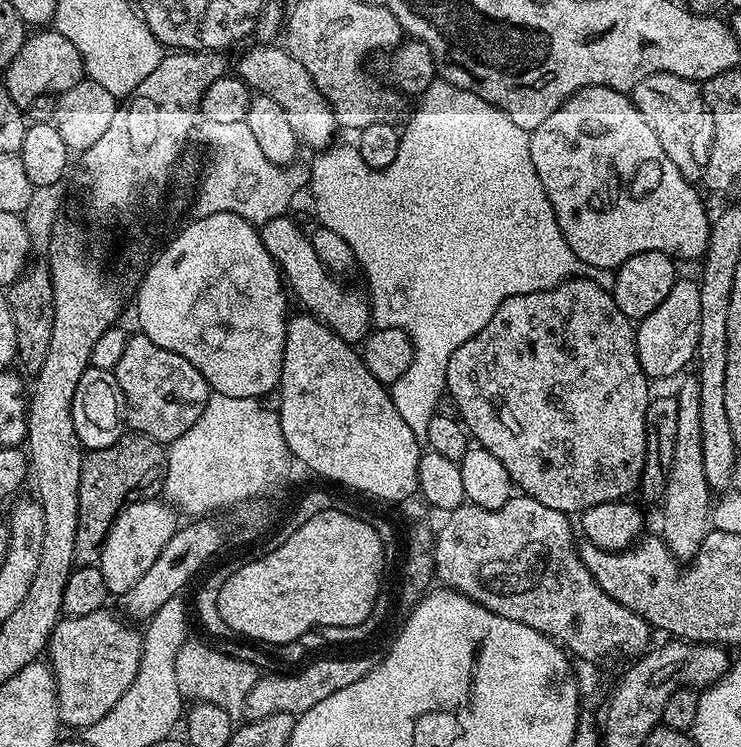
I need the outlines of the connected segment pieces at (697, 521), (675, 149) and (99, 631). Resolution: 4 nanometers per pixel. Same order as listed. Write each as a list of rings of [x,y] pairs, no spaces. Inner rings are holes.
[[[685,375],[680,389],[674,392],[678,402],[678,438],[674,442],[674,458],[668,475],[668,485],[662,497],[664,503],[664,532],[662,539],[680,562],[691,562],[710,531],[714,507],[714,492],[706,482],[702,466],[702,426],[700,425],[700,381],[695,375]]]
[[[655,72],[631,88],[630,99],[642,118],[650,122],[650,130],[658,134],[662,150],[672,154],[670,158],[674,158],[674,166],[678,166],[689,182],[699,181],[708,166],[708,150],[712,143],[712,115],[701,85],[695,80],[678,78],[674,74]]]
[[[108,611],[61,618],[48,640],[46,660],[56,680],[56,707],[60,710],[61,725],[68,727],[69,724],[77,730],[94,726],[98,718],[106,718],[114,710],[118,698],[130,690],[130,682],[138,674],[143,635],[127,628],[132,626],[115,611]]]

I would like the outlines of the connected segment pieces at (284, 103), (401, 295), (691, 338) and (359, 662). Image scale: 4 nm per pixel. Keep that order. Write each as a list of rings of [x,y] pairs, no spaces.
[[[256,46],[240,60],[239,79],[243,80],[253,93],[274,98],[282,110],[286,110],[286,118],[294,130],[297,141],[308,148],[324,150],[329,147],[332,135],[338,132],[336,116],[326,98],[314,86],[310,74],[306,74],[306,66],[294,58],[287,47],[272,48],[276,46]]]
[[[437,78],[425,92],[419,93],[416,109],[412,112],[412,117],[408,120],[408,129],[403,129],[398,146],[398,158],[385,168],[336,168],[336,156],[332,150],[324,150],[312,164],[312,200],[316,203],[316,216],[324,223],[323,227],[327,231],[338,234],[343,242],[349,244],[355,263],[360,263],[368,278],[368,286],[372,290],[370,295],[370,316],[376,328],[397,328],[402,330],[412,339],[412,365],[402,378],[398,378],[390,386],[392,401],[402,414],[402,422],[410,426],[414,438],[424,442],[428,439],[428,423],[430,418],[437,415],[440,399],[445,399],[448,383],[446,382],[446,370],[454,350],[462,346],[506,302],[506,298],[514,298],[518,294],[530,294],[531,292],[541,292],[547,288],[552,288],[560,284],[563,280],[569,279],[572,272],[578,268],[576,255],[570,250],[562,230],[558,226],[558,218],[548,201],[546,190],[542,186],[542,178],[538,178],[538,170],[534,170],[534,158],[531,157],[530,142],[531,135],[522,126],[517,126],[510,122],[510,118],[500,108],[495,108],[490,102],[486,102],[480,97],[479,91],[459,88],[449,84],[443,78]]]
[[[677,279],[676,285],[670,290],[666,302],[654,310],[646,319],[639,321],[635,329],[636,353],[640,358],[646,375],[672,376],[675,372],[683,373],[688,363],[693,363],[698,346],[698,334],[702,326],[702,298],[700,285],[695,279]]]
[[[340,656],[337,660],[316,660],[313,664],[305,663],[297,676],[264,676],[261,675],[256,685],[246,698],[243,711],[248,720],[261,720],[270,714],[288,712],[291,716],[310,710],[310,706],[318,706],[322,698],[330,698],[334,690],[346,690],[354,682],[358,682],[371,670],[373,661],[363,660],[360,656]]]

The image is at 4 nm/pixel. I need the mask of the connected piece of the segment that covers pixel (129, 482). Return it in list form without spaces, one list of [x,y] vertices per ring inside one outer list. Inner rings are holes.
[[[124,434],[104,449],[85,451],[80,461],[78,530],[74,534],[74,558],[80,566],[99,565],[108,533],[113,531],[116,515],[129,503],[132,491],[143,480],[159,473],[166,464],[166,448],[157,440],[139,434]]]

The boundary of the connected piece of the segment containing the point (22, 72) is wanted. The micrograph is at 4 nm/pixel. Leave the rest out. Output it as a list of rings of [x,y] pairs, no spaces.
[[[54,30],[33,32],[36,33],[33,36],[31,33],[25,39],[22,50],[18,50],[18,58],[14,58],[14,62],[10,62],[10,66],[2,72],[4,76],[2,87],[8,91],[10,98],[14,98],[14,102],[22,110],[35,102],[38,95],[59,97],[61,92],[78,86],[86,76],[82,54],[78,54],[78,46],[74,46],[70,38]]]

